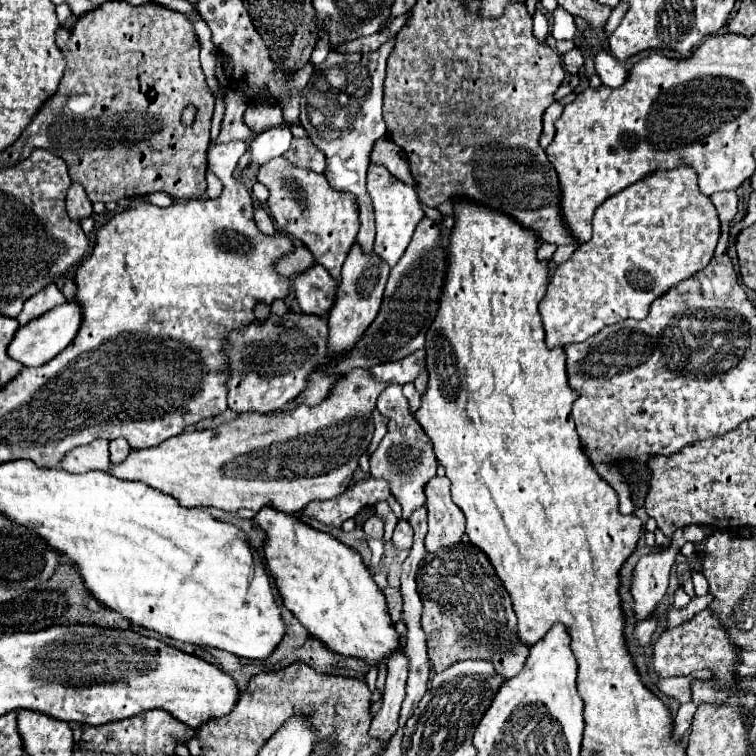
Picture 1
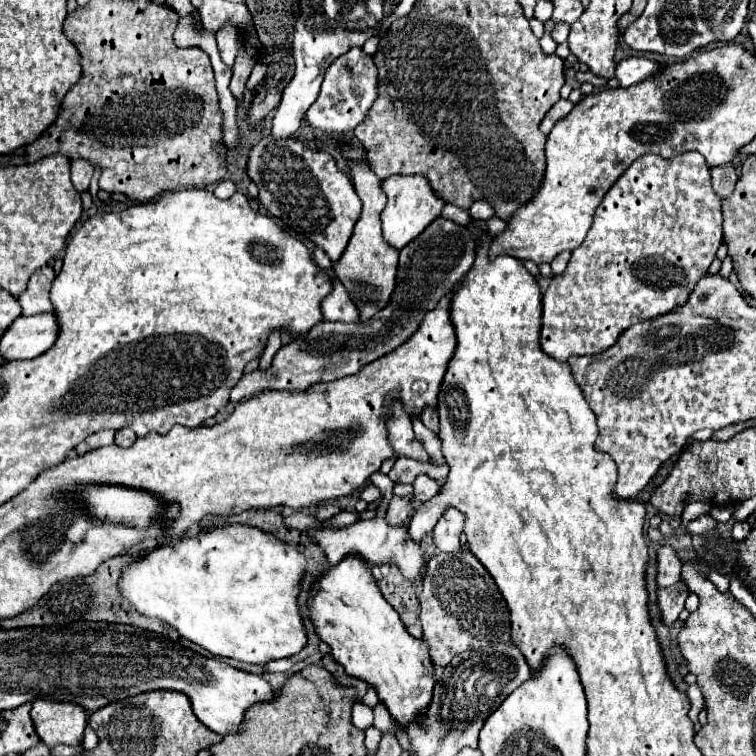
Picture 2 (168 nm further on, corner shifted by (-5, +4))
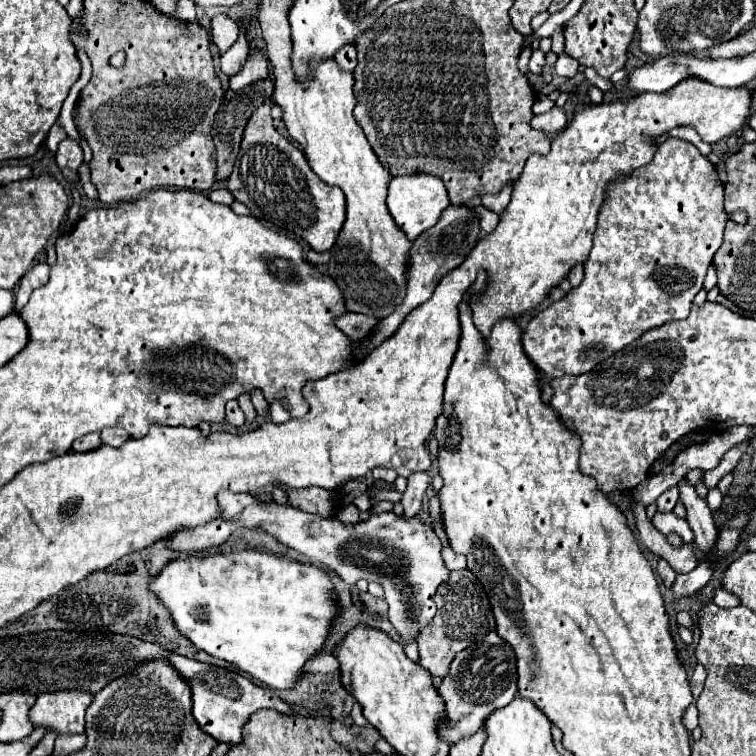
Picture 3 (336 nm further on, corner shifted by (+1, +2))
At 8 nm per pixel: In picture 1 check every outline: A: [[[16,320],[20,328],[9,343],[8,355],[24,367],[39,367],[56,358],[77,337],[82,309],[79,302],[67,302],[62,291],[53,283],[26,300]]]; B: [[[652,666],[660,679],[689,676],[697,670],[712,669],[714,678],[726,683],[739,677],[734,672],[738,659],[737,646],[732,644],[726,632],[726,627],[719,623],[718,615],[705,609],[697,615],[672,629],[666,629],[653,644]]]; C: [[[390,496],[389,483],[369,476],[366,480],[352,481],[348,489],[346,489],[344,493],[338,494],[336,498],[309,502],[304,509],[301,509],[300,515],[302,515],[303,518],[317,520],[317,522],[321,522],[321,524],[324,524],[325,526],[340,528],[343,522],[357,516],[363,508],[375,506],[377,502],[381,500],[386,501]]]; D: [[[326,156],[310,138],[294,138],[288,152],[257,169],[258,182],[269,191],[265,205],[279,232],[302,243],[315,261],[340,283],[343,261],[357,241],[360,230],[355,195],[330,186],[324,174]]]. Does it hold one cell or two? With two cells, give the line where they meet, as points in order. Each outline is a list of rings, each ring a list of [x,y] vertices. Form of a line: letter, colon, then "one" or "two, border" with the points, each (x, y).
A: two, border (65, 300), (63, 303), (20, 326)
B: one
C: one
D: two, border (282, 156), (294, 166), (323, 173)

